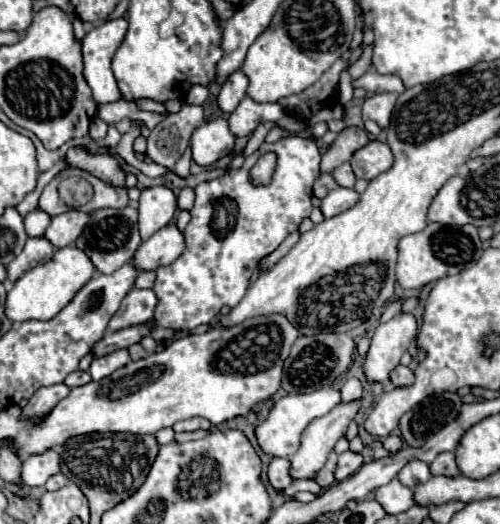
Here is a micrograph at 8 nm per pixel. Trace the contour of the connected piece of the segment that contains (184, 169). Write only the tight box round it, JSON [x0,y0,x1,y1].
[174,146,192,178]

